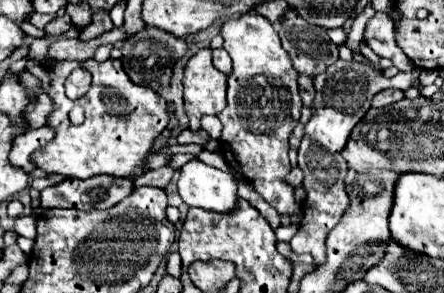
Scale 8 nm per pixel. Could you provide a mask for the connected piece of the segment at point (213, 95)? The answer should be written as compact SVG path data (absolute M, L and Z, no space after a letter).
M201 48L183 70L183 100L189 128L201 128L201 116L219 114L225 108L227 76L211 64L211 50Z

